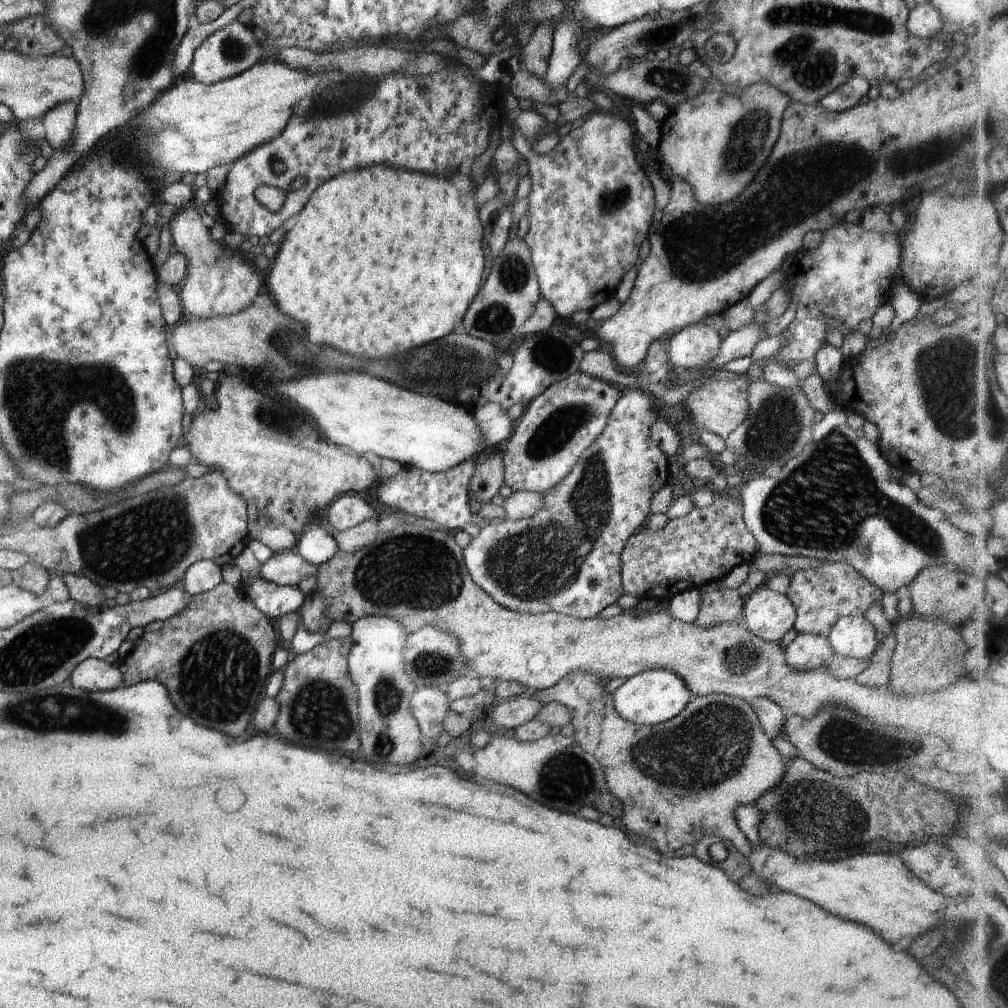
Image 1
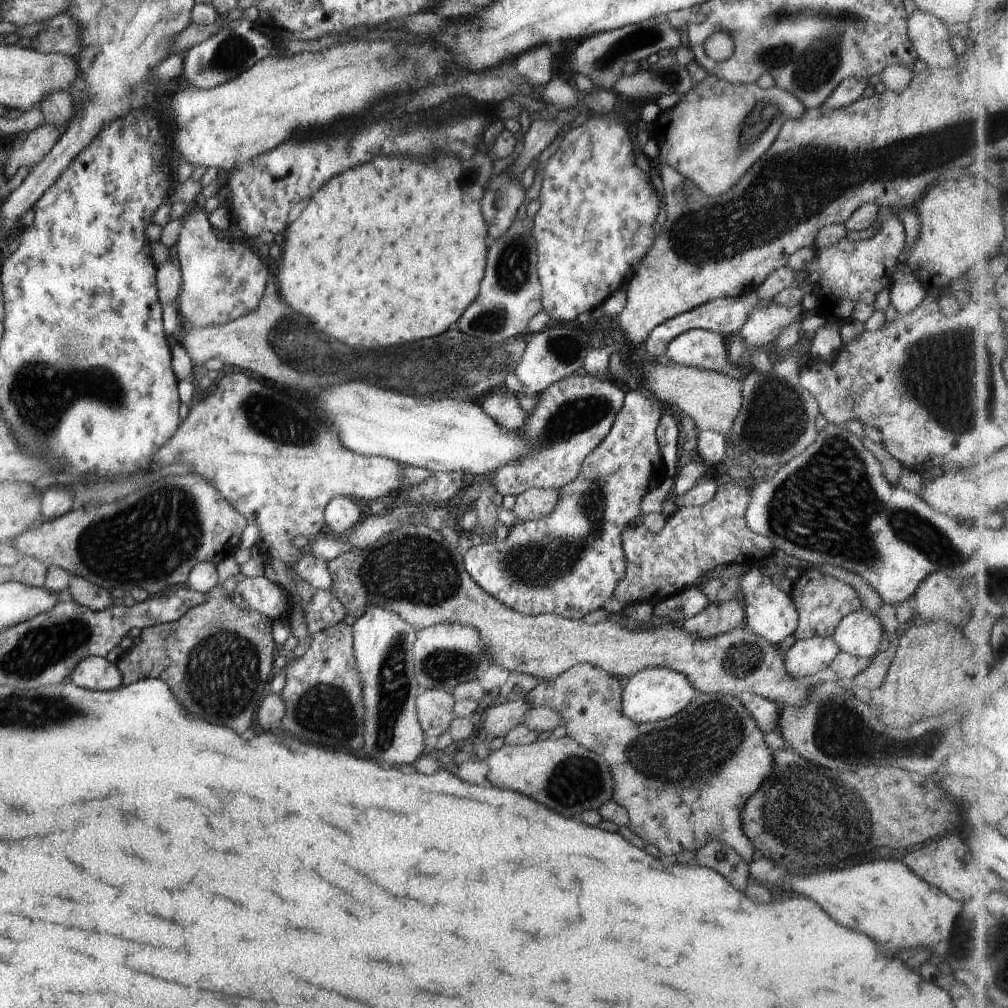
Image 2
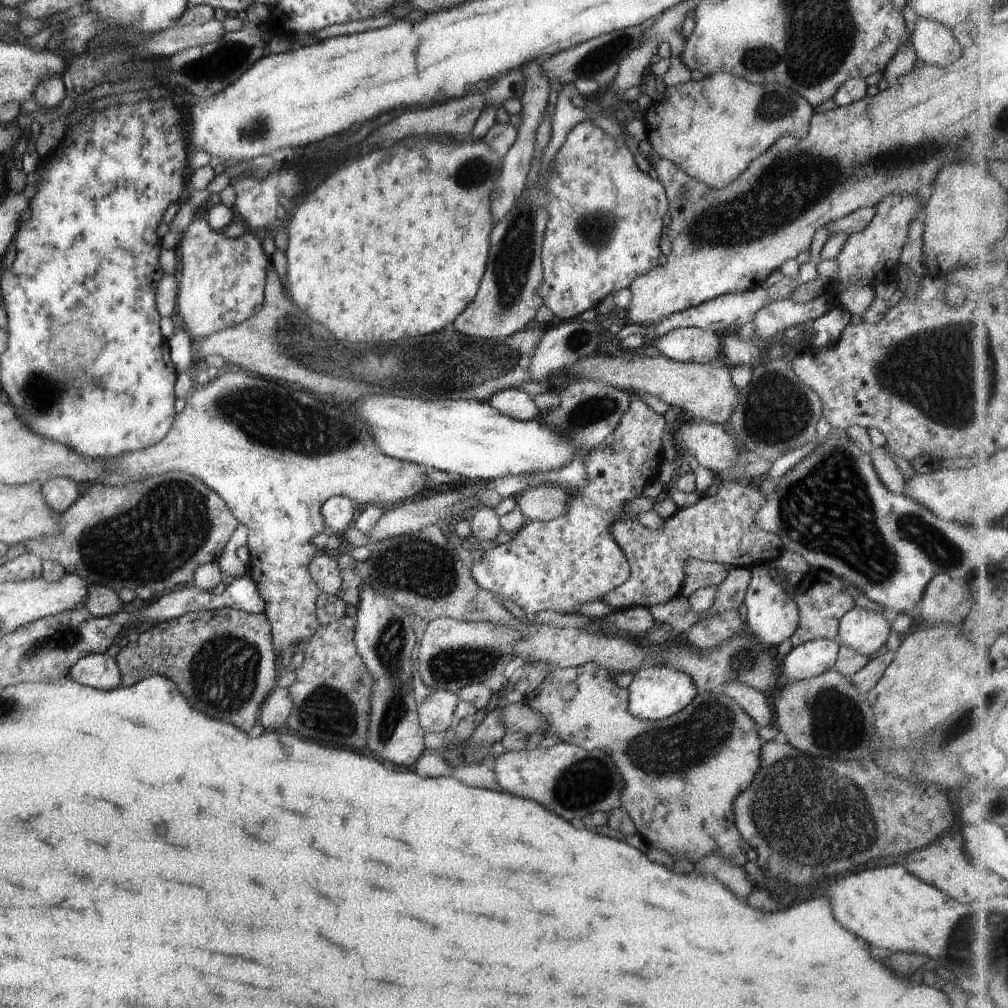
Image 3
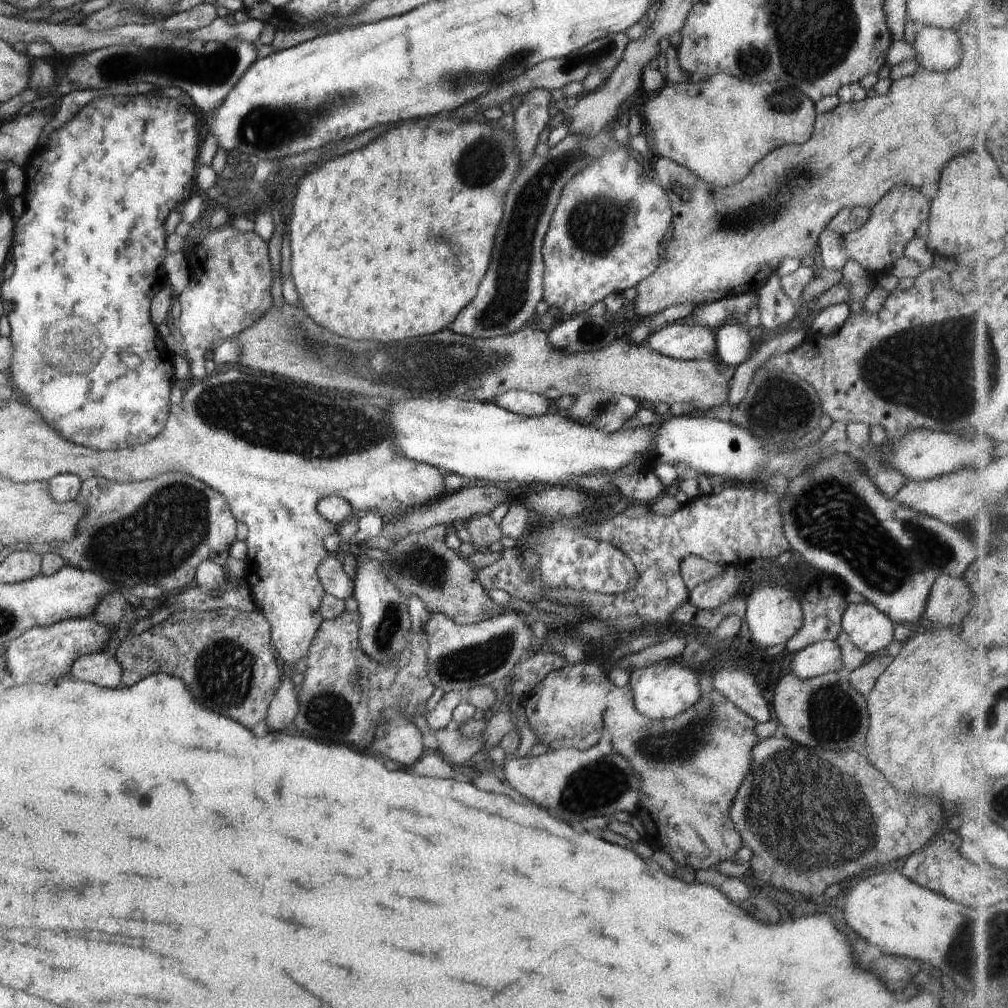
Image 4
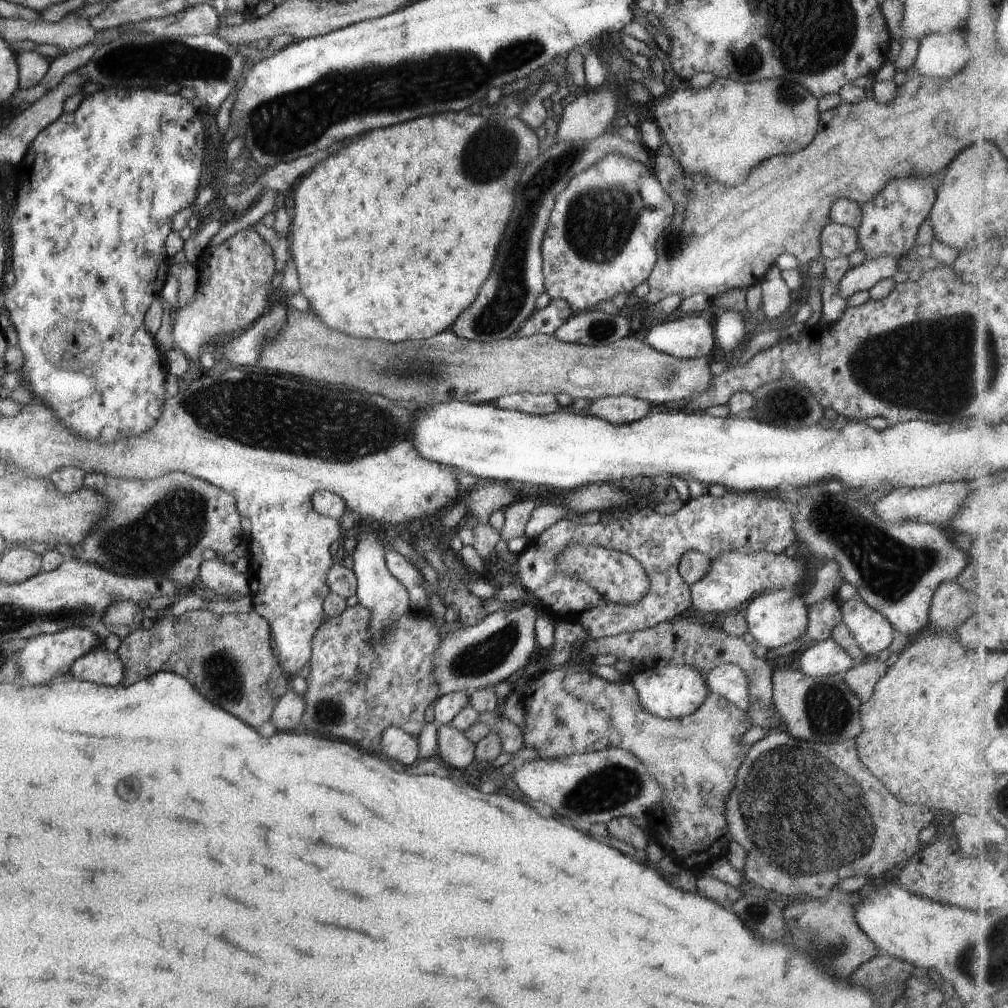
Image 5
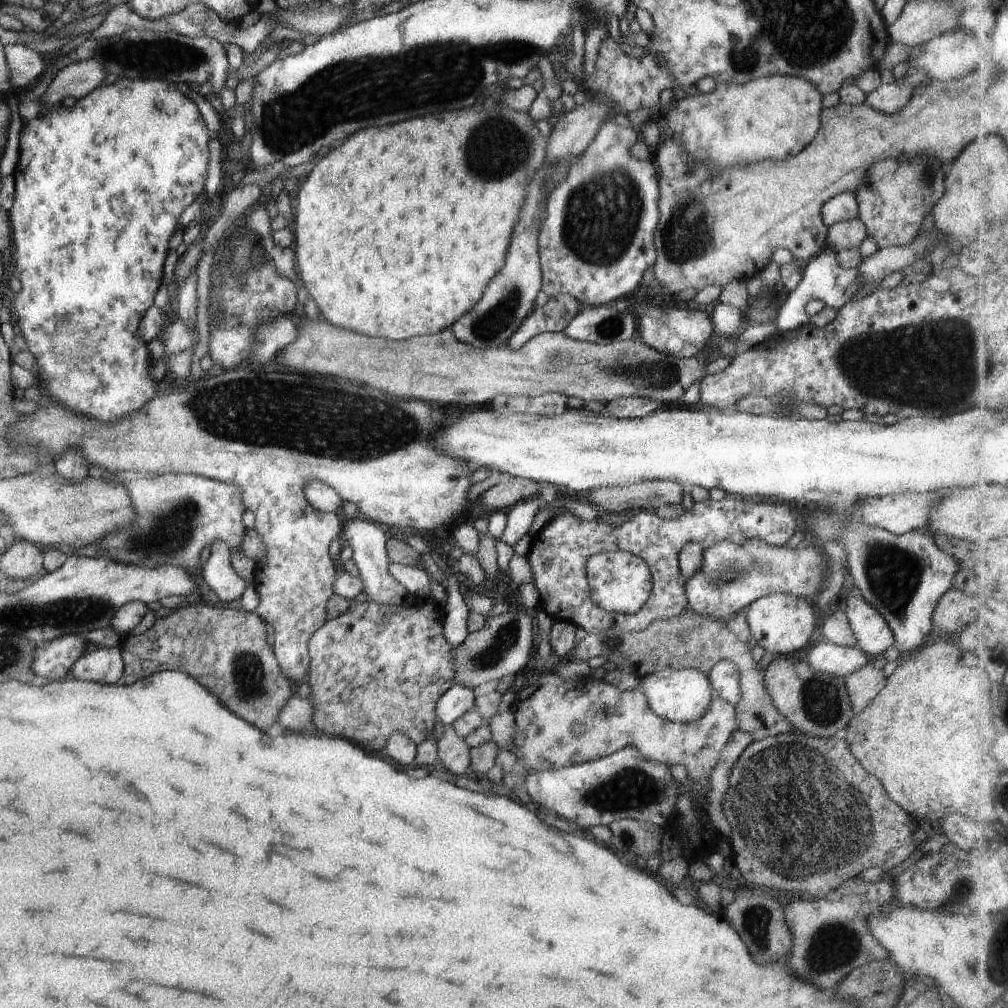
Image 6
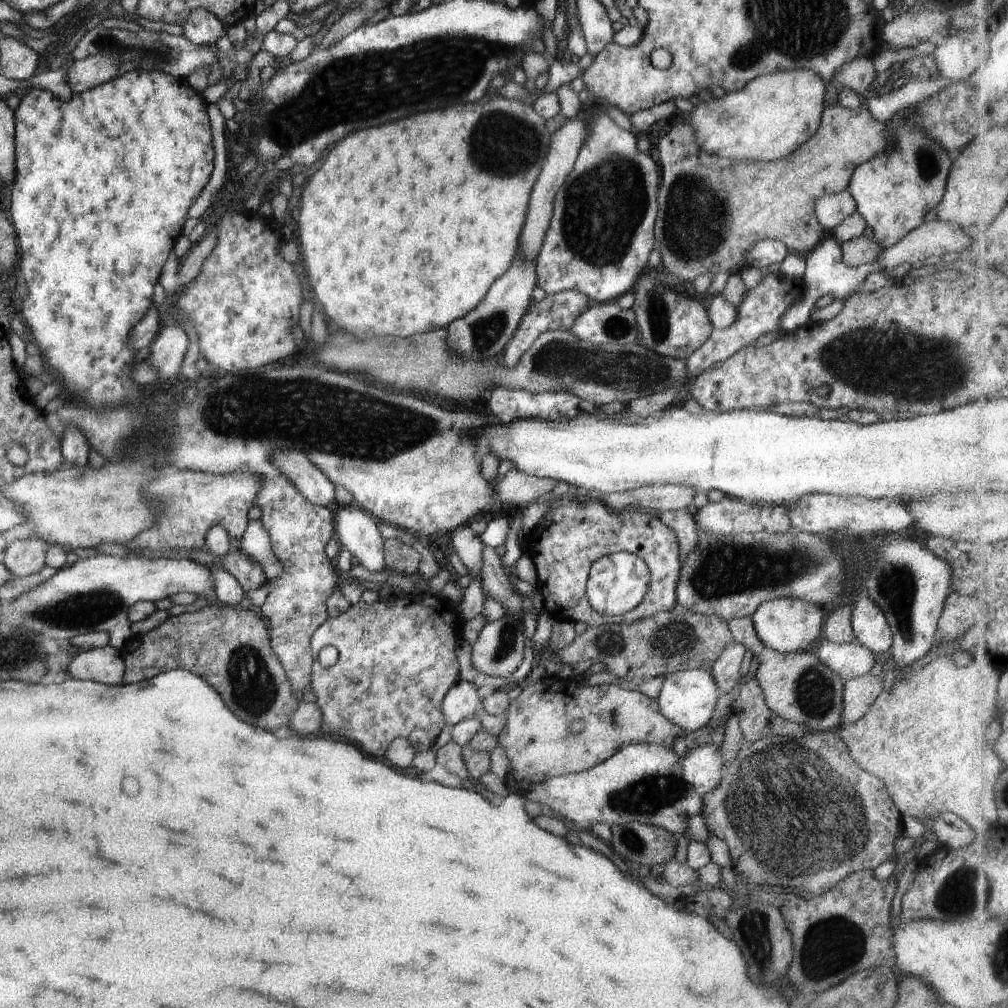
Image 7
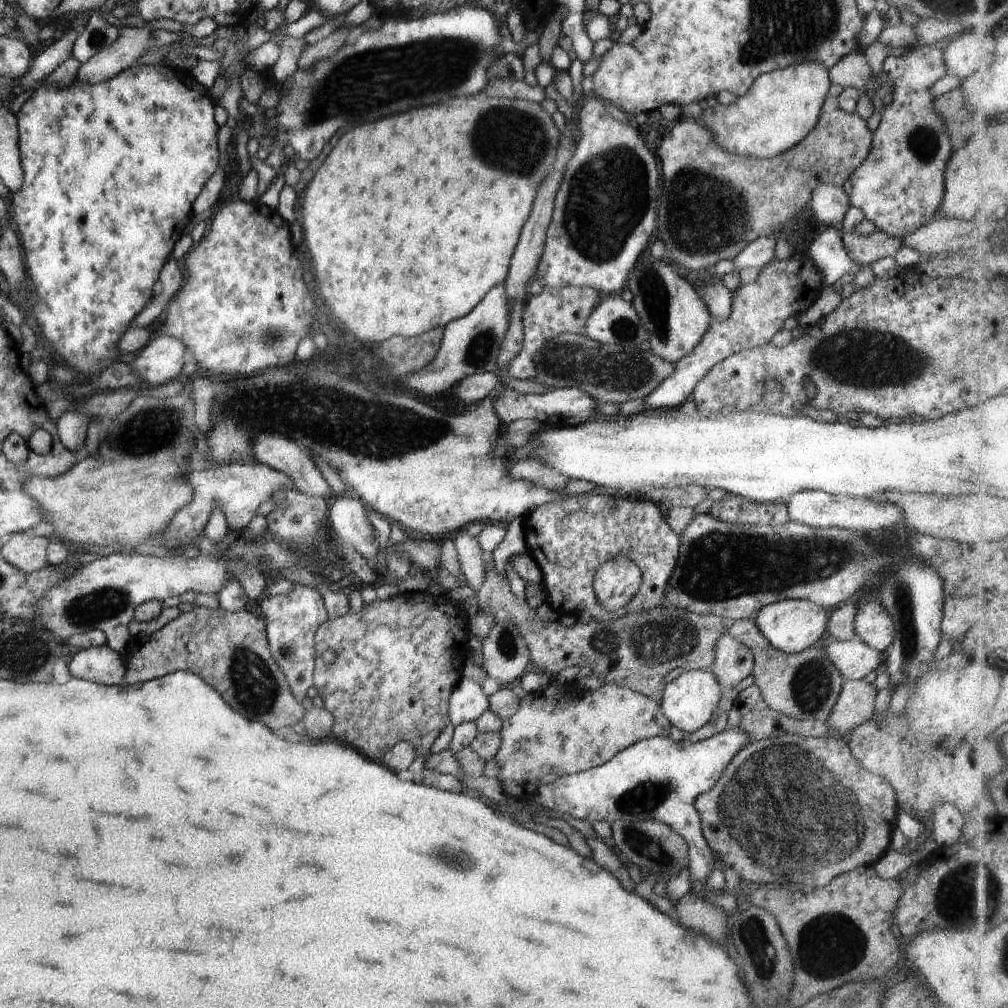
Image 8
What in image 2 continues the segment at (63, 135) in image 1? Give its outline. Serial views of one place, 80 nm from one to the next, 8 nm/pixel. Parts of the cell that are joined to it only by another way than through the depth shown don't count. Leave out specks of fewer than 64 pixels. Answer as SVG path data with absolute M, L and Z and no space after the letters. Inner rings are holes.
M69 92L46 94L46 98L42 98L39 106L44 115L45 124L60 126L60 129L70 124L76 112L74 97Z

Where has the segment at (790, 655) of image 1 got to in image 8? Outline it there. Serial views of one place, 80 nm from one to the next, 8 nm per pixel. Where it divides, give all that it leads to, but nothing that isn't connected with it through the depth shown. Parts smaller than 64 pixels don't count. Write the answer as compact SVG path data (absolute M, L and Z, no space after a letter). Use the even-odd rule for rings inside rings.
M856 637L847 641L826 639L822 642L827 658L843 674L844 680L860 680L872 670L880 670L885 654L874 650Z

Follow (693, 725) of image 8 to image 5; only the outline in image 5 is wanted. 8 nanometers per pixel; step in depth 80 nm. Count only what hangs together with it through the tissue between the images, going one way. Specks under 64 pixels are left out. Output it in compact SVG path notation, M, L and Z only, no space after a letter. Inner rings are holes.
M666 665L657 669L633 670L629 673L628 682L634 685L644 710L661 719L677 719L694 714L710 692L704 675L689 666Z

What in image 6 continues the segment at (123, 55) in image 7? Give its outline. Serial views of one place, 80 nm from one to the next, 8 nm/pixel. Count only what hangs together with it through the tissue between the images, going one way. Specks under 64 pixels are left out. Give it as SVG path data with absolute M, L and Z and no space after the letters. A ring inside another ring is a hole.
M132 29L119 35L98 39L93 57L103 64L110 80L129 78L164 79L169 83L179 82L204 84L212 80L213 98L220 96L219 92L225 86L230 64L226 58L223 44L210 37L193 39L174 31L157 33Z

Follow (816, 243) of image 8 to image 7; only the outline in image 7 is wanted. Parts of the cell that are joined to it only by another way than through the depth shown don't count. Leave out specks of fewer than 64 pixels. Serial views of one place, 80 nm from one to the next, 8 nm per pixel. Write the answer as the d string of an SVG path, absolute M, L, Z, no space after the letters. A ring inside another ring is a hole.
M827 233L824 238L815 244L815 247L806 254L805 273L801 282L803 295L782 315L780 328L792 333L799 326L802 326L809 316L810 306L815 302L830 294L835 299L847 299L852 293L860 292L863 280L870 272L881 272L886 275L887 270L880 261L874 261L859 267L848 266L843 259L840 243Z

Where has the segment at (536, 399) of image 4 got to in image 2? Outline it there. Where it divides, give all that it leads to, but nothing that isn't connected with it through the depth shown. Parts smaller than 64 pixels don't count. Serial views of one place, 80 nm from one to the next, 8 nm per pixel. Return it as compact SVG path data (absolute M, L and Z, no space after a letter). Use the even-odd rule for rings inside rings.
M494 390L480 403L488 417L506 430L524 429L529 414L521 408L514 392Z

